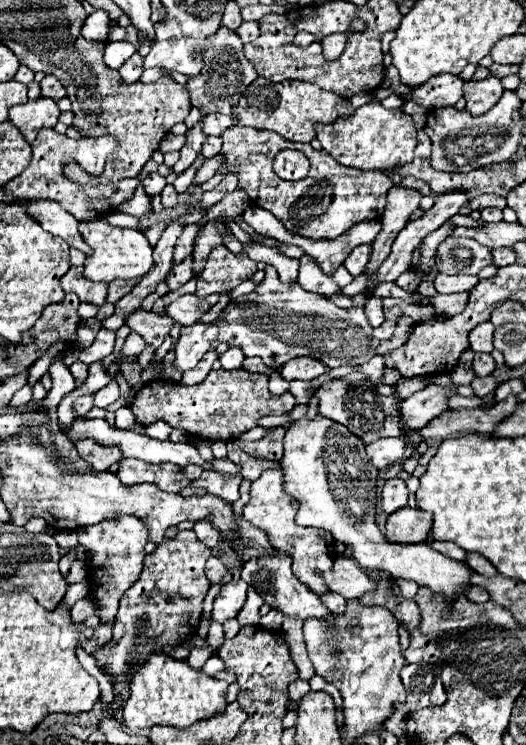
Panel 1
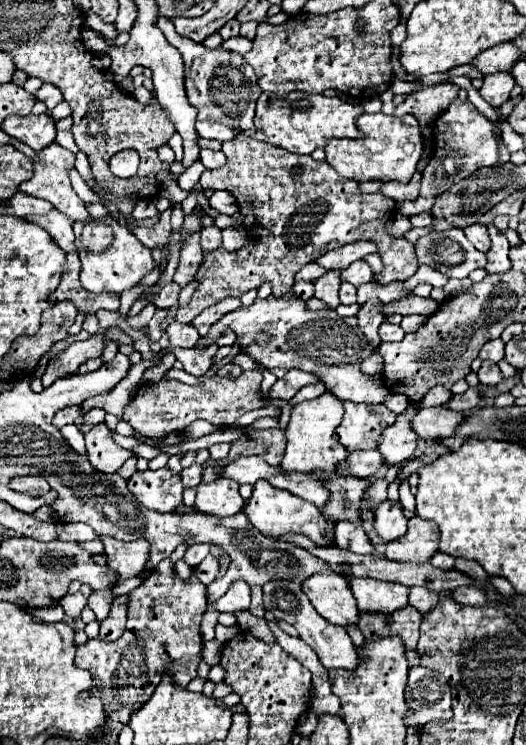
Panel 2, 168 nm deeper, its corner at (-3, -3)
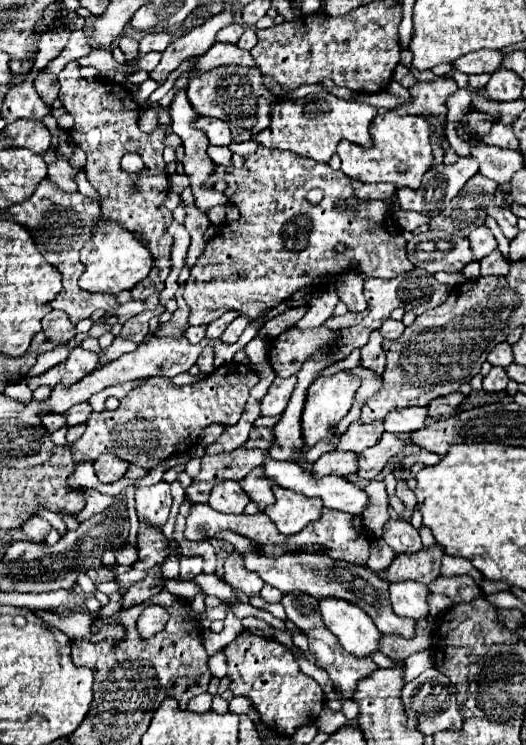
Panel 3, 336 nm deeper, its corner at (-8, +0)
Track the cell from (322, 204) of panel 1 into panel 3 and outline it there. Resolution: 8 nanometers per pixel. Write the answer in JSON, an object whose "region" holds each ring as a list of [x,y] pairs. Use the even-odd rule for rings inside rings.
{"region":[[[260,146],[256,154],[252,154],[252,156],[246,158],[244,168],[250,170],[248,176],[234,176],[234,174],[230,174],[230,172],[224,174],[224,180],[228,182],[228,188],[224,190],[224,196],[228,198],[230,204],[234,204],[234,206],[240,210],[240,218],[234,220],[234,222],[226,222],[226,224],[222,226],[224,232],[218,232],[218,236],[208,242],[206,252],[204,252],[204,256],[208,258],[208,264],[202,266],[202,258],[200,258],[200,260],[192,266],[190,278],[188,278],[186,286],[184,286],[184,298],[186,298],[188,306],[190,306],[190,320],[188,320],[190,326],[210,324],[212,320],[220,318],[220,316],[222,316],[224,312],[228,312],[228,310],[236,310],[238,316],[248,316],[250,320],[256,320],[256,318],[260,318],[266,310],[270,310],[270,308],[278,306],[280,302],[288,300],[292,294],[296,294],[296,292],[302,290],[302,288],[310,288],[310,290],[318,290],[320,286],[324,288],[324,282],[330,282],[330,280],[324,280],[326,276],[330,278],[330,276],[338,276],[338,274],[342,274],[342,272],[354,272],[354,274],[360,274],[362,278],[370,278],[370,276],[392,278],[392,276],[404,274],[404,272],[408,272],[408,270],[414,268],[412,262],[410,262],[408,256],[406,256],[406,240],[402,238],[400,230],[396,230],[396,226],[392,226],[392,218],[390,218],[390,214],[388,214],[386,202],[382,202],[382,200],[370,200],[370,202],[360,202],[360,200],[356,200],[356,198],[352,196],[350,180],[348,180],[348,176],[344,176],[342,170],[332,170],[328,164],[320,164],[320,162],[308,160],[308,158],[304,158],[304,156],[296,156],[294,152],[280,152],[280,150],[272,150],[272,148],[264,148],[264,146]],[[312,188],[320,188],[320,190],[324,192],[324,200],[322,200],[318,206],[314,206],[314,204],[310,204],[310,202],[306,200],[306,194],[308,194]],[[336,242],[344,242],[344,244],[346,244],[346,252],[344,252],[344,254],[336,254],[336,252],[334,252]]]}

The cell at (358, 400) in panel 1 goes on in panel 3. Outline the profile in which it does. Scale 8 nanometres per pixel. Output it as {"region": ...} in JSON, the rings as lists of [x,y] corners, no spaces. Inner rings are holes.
{"region":[[[356,420],[354,424],[350,424],[348,432],[340,438],[340,442],[336,444],[336,450],[360,454],[364,448],[374,446],[382,438],[382,434],[384,434],[382,422],[364,426],[364,424],[360,424],[360,420]]]}

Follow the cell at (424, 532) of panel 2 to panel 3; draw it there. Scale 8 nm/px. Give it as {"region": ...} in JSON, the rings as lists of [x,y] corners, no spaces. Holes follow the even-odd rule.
{"region":[[[440,546],[424,548],[416,556],[396,556],[382,578],[388,582],[414,580],[420,584],[430,584],[440,576],[442,556],[444,550]]]}

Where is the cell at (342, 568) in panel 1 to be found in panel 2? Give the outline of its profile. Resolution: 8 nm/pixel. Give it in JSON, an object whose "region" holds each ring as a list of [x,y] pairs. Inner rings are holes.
{"region":[[[353,577],[349,581],[349,589],[357,601],[359,611],[391,613],[409,603],[407,587],[399,583],[385,583],[385,581],[375,581],[375,579]]]}

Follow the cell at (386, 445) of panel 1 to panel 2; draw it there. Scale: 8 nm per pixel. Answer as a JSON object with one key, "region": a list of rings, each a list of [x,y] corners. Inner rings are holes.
{"region":[[[379,449],[351,451],[347,463],[343,463],[343,467],[339,467],[339,473],[347,473],[347,475],[355,475],[355,477],[373,477],[383,465],[385,465],[385,459]]]}

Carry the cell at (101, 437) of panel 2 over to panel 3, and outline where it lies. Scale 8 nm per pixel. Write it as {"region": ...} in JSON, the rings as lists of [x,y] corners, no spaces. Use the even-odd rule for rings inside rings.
{"region":[[[104,454],[94,462],[94,470],[100,482],[116,482],[126,474],[128,464],[124,464],[124,460],[116,460],[112,454]]]}

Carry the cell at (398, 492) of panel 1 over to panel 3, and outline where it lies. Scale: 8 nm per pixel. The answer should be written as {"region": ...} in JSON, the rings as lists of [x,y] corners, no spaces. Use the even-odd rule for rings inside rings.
{"region":[[[388,520],[384,526],[382,540],[396,552],[396,554],[414,554],[422,550],[418,530],[404,520]]]}

